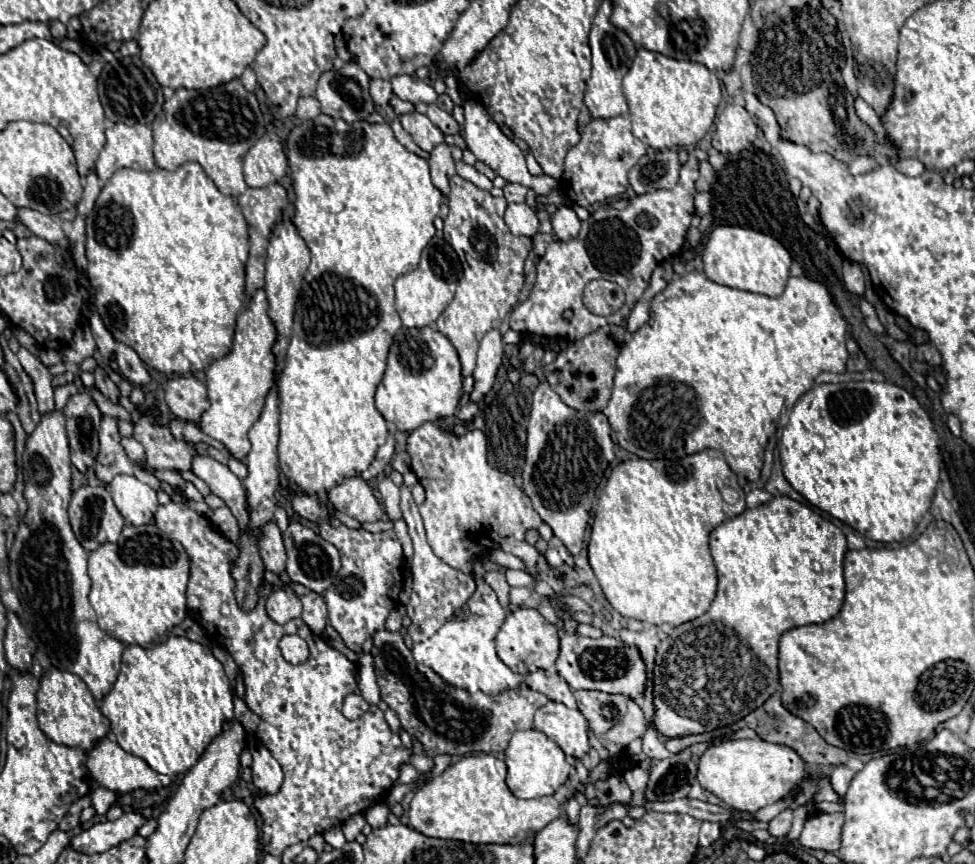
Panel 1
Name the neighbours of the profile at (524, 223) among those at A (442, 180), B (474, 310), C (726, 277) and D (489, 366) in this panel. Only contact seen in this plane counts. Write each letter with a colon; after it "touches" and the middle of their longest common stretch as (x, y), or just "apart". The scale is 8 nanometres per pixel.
A: apart
B: touches (508, 226)
C: apart
D: apart

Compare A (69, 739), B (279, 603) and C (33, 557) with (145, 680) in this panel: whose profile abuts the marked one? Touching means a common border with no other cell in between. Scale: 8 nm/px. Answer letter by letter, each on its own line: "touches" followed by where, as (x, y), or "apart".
A: touches (106, 718)
B: apart
C: touches (116, 679)

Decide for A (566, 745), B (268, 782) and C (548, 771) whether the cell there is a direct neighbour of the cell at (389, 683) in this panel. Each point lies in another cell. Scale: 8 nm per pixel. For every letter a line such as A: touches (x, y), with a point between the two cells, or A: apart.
A: touches (536, 710)
B: apart
C: touches (522, 730)

